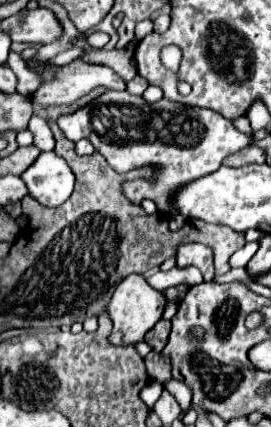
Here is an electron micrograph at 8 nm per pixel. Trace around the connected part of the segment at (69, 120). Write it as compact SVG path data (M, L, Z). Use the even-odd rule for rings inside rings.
M107 90L105 94L101 94L99 98L95 98L87 106L79 108L77 112L59 116L57 122L59 122L59 128L63 130L63 134L71 142L79 142L83 138L91 140L95 150L99 154L103 154L105 160L117 172L129 172L129 170L135 170L135 168L151 166L155 170L151 180L137 178L137 180L125 182L123 192L125 192L125 196L129 196L129 200L133 200L137 204L141 204L143 198L151 198L161 212L171 214L171 216L177 216L177 212L173 212L173 208L169 208L169 192L173 192L173 188L181 188L181 184L187 184L189 180L197 180L201 176L207 176L207 174L215 172L223 158L227 158L233 152L239 152L241 148L245 148L253 142L253 136L247 136L247 134L239 132L233 126L231 120L225 120L221 114L217 114L213 110L189 108L189 106L171 102L167 98L161 98L159 102L153 102L153 104L145 104L143 96L133 96L127 90L123 90L123 92Z

